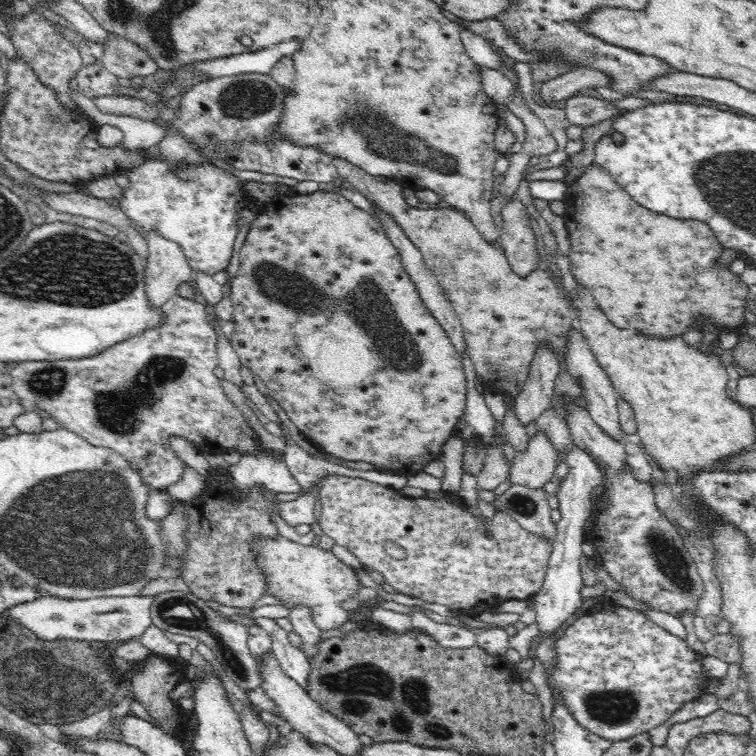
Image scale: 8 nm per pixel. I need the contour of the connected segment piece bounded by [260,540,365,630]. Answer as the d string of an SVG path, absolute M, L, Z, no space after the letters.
M288 540L280 544L272 542L260 548L264 556L264 568L270 574L270 592L288 600L290 604L308 604L311 620L322 630L338 629L349 621L348 612L340 607L344 600L365 582L362 574L322 550L302 548Z

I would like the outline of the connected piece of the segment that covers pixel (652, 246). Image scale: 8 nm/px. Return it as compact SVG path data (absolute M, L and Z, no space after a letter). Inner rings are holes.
M594 164L586 170L580 178L572 183L567 183L568 194L564 199L564 226L568 228L568 246L572 246L572 262L574 268L580 268L580 274L574 272L575 280L590 288L590 294L594 297L597 308L604 312L604 315L612 322L620 322L620 326L640 326L640 330L646 330L648 327L648 334L680 334L684 336L688 330L698 330L702 333L704 326L714 326L719 332L730 332L730 334L737 334L748 324L748 308L749 308L749 292L748 284L741 280L741 276L732 272L730 266L726 266L724 256L726 256L725 247L721 246L720 238L709 224L700 222L700 220L672 218L666 214L658 214L657 212L645 209L644 206L632 200L632 197L625 192L624 187L616 182L610 172L603 166Z

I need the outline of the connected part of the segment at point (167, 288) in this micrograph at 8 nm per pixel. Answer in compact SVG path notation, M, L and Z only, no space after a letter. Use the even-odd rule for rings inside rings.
M145 232L149 245L148 266L146 266L146 294L152 306L163 313L170 298L180 298L180 286L192 282L192 270L183 251L155 232ZM184 280L184 282L172 282Z

